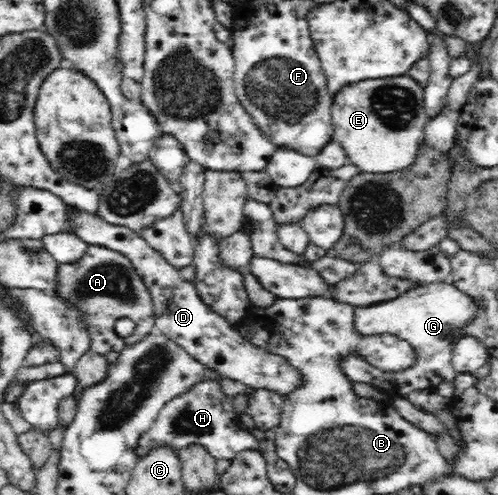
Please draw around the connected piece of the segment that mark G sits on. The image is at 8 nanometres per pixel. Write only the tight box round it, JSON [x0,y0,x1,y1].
[338,281,478,396]

